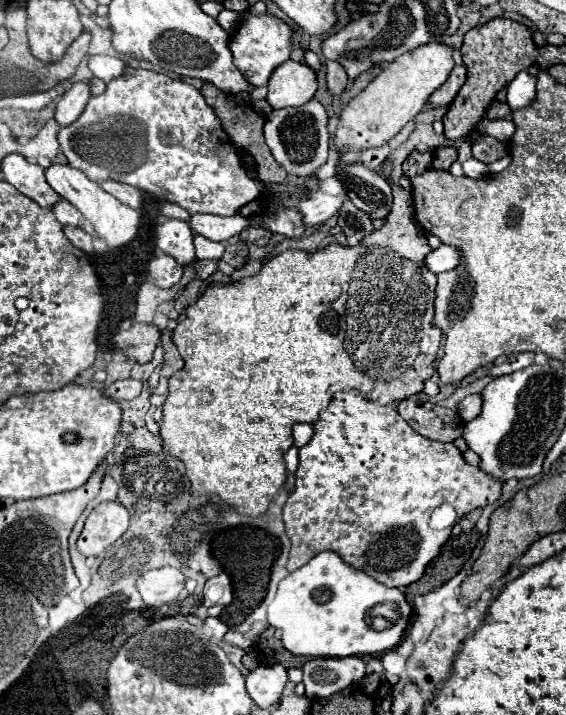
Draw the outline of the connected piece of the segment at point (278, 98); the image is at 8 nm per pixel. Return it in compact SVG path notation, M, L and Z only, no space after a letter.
M288 60L280 64L268 82L268 102L272 108L302 106L314 98L318 90L316 72L304 62Z

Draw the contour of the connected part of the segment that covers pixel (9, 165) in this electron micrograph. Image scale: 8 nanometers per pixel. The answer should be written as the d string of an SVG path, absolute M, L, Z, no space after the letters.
M8 154L2 160L2 174L4 180L10 182L20 194L32 198L44 208L52 208L60 198L56 192L52 192L52 188L48 188L44 168L26 162L26 158L20 154Z

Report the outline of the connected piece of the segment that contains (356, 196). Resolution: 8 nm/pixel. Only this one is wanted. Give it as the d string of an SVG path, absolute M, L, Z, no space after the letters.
M350 164L338 172L338 178L344 182L348 198L358 210L380 220L388 216L392 208L392 188L382 176L362 164Z

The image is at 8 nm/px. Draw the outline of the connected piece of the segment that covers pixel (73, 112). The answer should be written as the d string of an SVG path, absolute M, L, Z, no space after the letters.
M90 78L74 82L72 88L68 92L64 92L64 96L58 100L56 122L60 126L72 124L84 112L88 98L90 98Z

